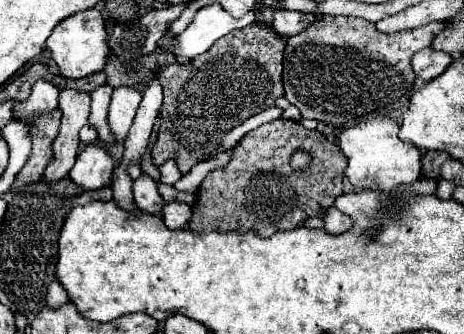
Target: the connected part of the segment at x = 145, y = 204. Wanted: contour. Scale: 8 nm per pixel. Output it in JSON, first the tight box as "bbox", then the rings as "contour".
{"bbox":[132,175,164,215],"contour":[[[140,175],[136,181],[134,181],[134,187],[132,187],[132,193],[134,193],[134,203],[138,209],[146,211],[146,213],[152,213],[152,215],[160,215],[162,209],[164,209],[164,199],[162,195],[158,193],[158,187],[154,183],[152,177],[148,175]]]}

